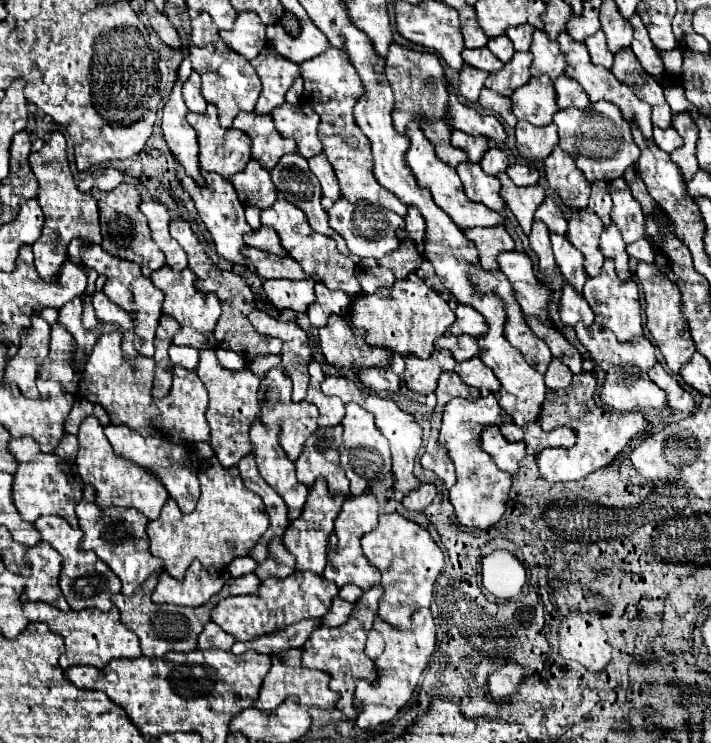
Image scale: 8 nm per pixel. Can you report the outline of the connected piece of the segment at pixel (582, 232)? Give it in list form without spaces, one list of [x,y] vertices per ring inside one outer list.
[[[583,208],[569,216],[569,242],[583,252],[585,256],[585,272],[589,276],[597,276],[603,266],[603,254],[599,254],[599,234],[603,232],[603,224],[591,210]]]

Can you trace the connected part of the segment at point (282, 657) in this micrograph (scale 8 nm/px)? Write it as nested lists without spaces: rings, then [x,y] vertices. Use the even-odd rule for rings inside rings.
[[[291,648],[291,650],[285,650],[281,654],[273,656],[273,666],[271,666],[267,678],[263,680],[263,686],[259,690],[259,698],[255,702],[257,710],[269,710],[271,712],[287,698],[295,698],[295,702],[305,706],[305,708],[311,708],[311,706],[317,706],[317,708],[323,708],[323,710],[333,710],[335,708],[335,702],[339,700],[339,694],[329,688],[327,674],[323,674],[321,670],[303,668],[299,654],[301,654],[299,648]]]

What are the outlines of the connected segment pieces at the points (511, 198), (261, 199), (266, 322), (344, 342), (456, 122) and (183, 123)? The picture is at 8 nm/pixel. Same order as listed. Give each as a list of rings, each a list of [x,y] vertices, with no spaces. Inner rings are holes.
[[[505,172],[497,174],[497,178],[503,184],[501,194],[503,194],[505,202],[507,202],[507,208],[515,214],[515,218],[519,220],[523,232],[529,234],[531,222],[533,222],[533,214],[539,208],[539,204],[545,200],[545,190],[539,184],[523,186],[523,188],[515,186]]]
[[[251,160],[243,172],[235,176],[235,188],[243,206],[269,208],[277,200],[277,190],[271,174],[259,168],[259,162]]]
[[[253,310],[247,318],[255,326],[255,330],[259,330],[259,334],[281,338],[281,370],[293,380],[293,402],[303,402],[309,384],[307,366],[311,362],[307,334],[295,322],[275,320],[261,310]]]
[[[333,314],[327,324],[319,328],[319,344],[325,360],[339,370],[361,370],[391,362],[391,352],[377,346],[367,346],[363,338],[355,338],[347,320],[337,314]]]
[[[451,92],[451,124],[455,130],[463,130],[473,136],[485,136],[499,148],[505,146],[507,134],[503,124],[493,114],[479,114],[473,108],[459,102],[459,96]]]
[[[177,78],[173,92],[163,108],[163,132],[165,132],[165,142],[169,150],[173,152],[175,160],[181,162],[185,172],[195,178],[195,182],[203,182],[199,166],[197,166],[197,134],[187,122],[187,106],[183,102],[181,94],[183,80]]]

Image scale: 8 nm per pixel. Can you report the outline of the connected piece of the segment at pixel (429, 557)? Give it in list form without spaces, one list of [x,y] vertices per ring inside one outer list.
[[[399,514],[379,516],[375,530],[363,534],[363,552],[367,560],[381,572],[383,596],[379,600],[379,616],[395,628],[407,630],[411,626],[411,614],[419,608],[429,608],[433,596],[433,584],[443,568],[443,552],[433,542],[427,530],[419,524],[405,520]]]

